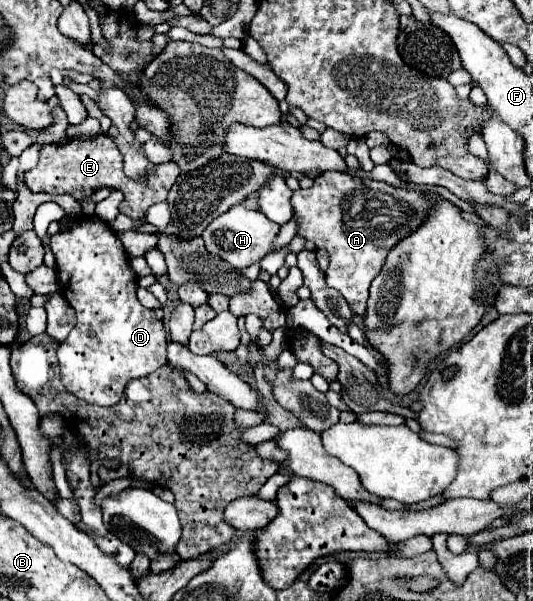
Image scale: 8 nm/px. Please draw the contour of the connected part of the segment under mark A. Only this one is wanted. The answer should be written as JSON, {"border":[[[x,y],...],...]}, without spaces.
{"border":[[[325,171],[315,177],[309,189],[297,189],[291,197],[291,205],[297,233],[329,253],[331,267],[325,273],[327,285],[345,297],[353,313],[361,315],[367,307],[369,285],[381,271],[387,251],[423,221],[423,213],[427,215],[431,201],[423,199],[419,191],[397,189],[373,179],[359,179],[351,173]]]}

